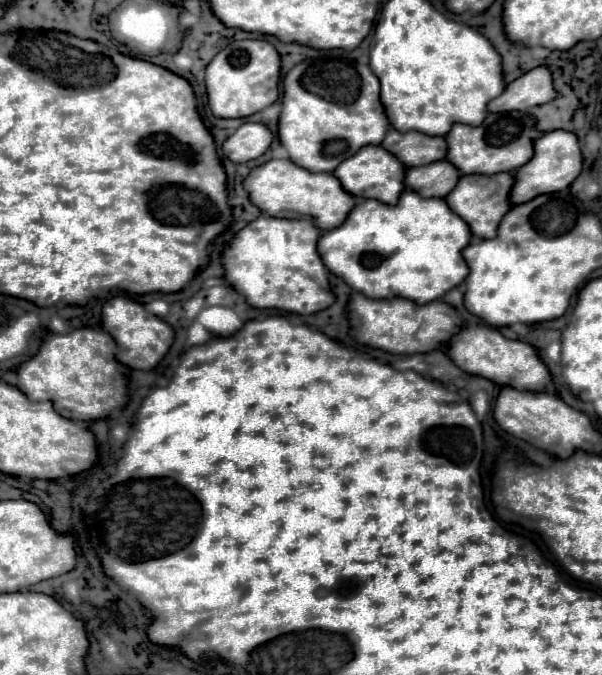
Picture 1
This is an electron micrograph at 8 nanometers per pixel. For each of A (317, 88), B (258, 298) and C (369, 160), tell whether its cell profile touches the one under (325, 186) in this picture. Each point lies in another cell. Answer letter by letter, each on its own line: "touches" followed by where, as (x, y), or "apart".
A: touches (306, 168)
B: touches (299, 217)
C: touches (343, 186)

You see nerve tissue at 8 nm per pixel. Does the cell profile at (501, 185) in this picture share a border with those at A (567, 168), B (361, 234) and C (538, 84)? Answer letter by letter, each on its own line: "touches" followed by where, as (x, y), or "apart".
A: touches (511, 190)
B: touches (459, 216)
C: apart

